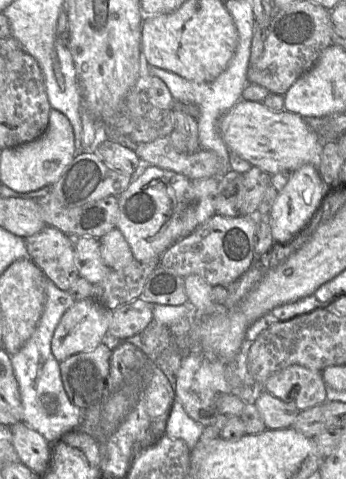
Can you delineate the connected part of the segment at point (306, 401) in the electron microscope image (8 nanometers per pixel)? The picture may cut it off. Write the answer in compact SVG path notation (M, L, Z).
M290 365L271 375L261 387L283 402L295 404L301 412L327 401L322 371L301 365Z

